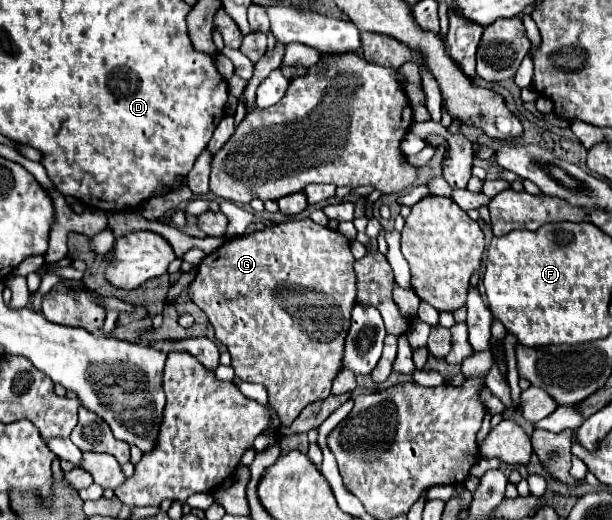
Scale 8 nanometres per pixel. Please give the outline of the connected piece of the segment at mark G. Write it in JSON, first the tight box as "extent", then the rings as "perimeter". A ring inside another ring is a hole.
{"extent":[188,218,356,426],"perimeter":[[[310,218],[304,220],[294,220],[294,222],[284,222],[284,224],[274,224],[268,226],[264,230],[256,230],[252,234],[246,236],[238,236],[238,238],[228,238],[218,250],[214,250],[212,254],[208,254],[196,272],[196,278],[190,282],[188,286],[188,294],[190,298],[200,306],[200,310],[208,316],[210,324],[216,330],[216,338],[228,348],[228,352],[232,354],[232,368],[236,372],[236,376],[244,382],[258,382],[264,384],[268,390],[268,400],[272,404],[272,408],[278,412],[278,418],[282,422],[282,426],[290,426],[294,422],[294,418],[302,412],[304,406],[308,406],[310,402],[316,400],[324,400],[330,396],[330,386],[332,386],[332,378],[342,370],[342,348],[344,348],[344,338],[348,334],[350,328],[350,312],[356,304],[356,274],[352,270],[354,264],[354,256],[350,252],[350,242],[336,230],[330,230],[326,226],[320,226],[316,222],[312,222]]]}

